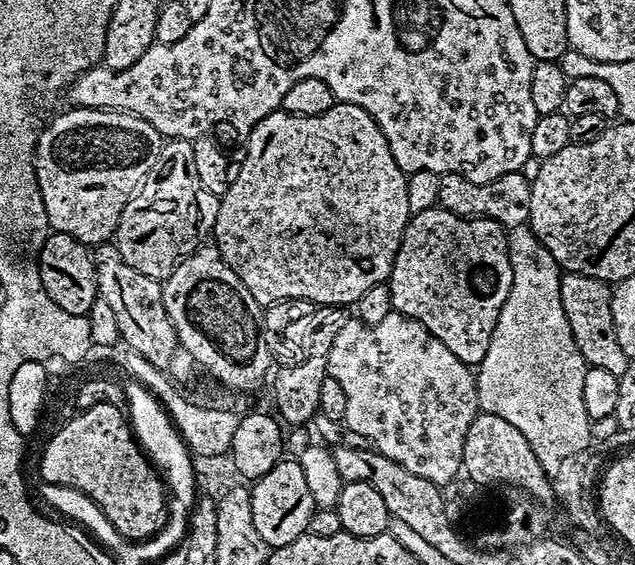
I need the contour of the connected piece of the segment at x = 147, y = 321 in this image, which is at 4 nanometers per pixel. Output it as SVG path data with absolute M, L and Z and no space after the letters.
M115 243L97 244L91 249L92 262L96 267L96 291L99 299L105 300L118 318L120 340L129 349L136 351L147 362L152 362L160 369L167 369L167 364L178 353L176 331L166 314L164 290L161 281L146 274L138 274L134 266L126 266L126 258L118 254Z

